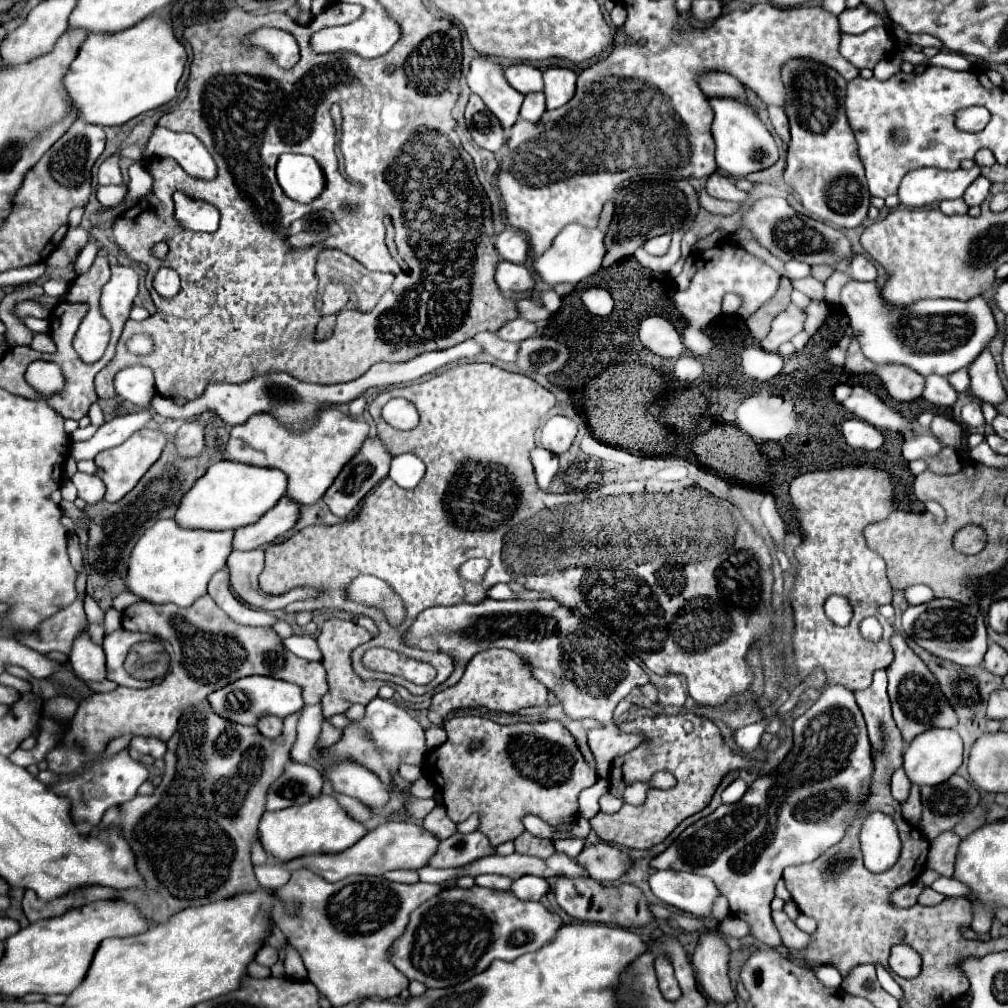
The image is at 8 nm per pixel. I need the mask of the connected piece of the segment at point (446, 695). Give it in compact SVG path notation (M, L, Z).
M488 649L477 653L465 673L463 679L441 691L435 693L431 699L431 707L427 713L427 719L435 725L441 725L445 715L453 709L467 709L473 707L485 707L491 711L498 711L503 713L517 713L525 707L541 707L547 701L547 687L541 685L535 677L533 671L529 667L529 663L521 657L515 655L515 651L503 651L503 649Z

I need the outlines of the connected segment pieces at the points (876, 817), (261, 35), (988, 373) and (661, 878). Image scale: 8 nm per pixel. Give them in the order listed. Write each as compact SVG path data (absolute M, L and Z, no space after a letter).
M869 811L867 815L863 815L859 841L865 865L873 873L889 869L891 863L897 861L901 851L901 841L893 819L883 815L881 811Z
M261 27L249 35L249 47L267 49L267 53L281 68L291 69L299 61L299 47L289 31L275 27Z
M985 349L983 355L979 355L979 359L975 359L975 363L971 363L967 371L971 377L971 393L974 397L994 406L1007 399L1007 393L997 375L995 359L989 349Z
M655 871L649 887L659 901L703 919L711 917L711 905L719 895L711 879L681 871Z

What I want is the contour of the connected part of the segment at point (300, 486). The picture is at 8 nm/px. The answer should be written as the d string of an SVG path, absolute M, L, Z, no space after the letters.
M325 407L321 413L317 425L303 435L289 433L271 415L253 415L247 423L233 427L223 447L223 459L251 463L255 467L279 467L287 475L287 495L291 495L295 503L313 505L323 497L343 465L359 451L369 435L367 423L343 415L337 407Z

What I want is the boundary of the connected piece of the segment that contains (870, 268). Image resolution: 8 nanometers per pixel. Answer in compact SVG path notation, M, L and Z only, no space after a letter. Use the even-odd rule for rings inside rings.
M855 255L853 263L851 263L851 279L855 279L855 281L875 281L877 269L867 257Z

